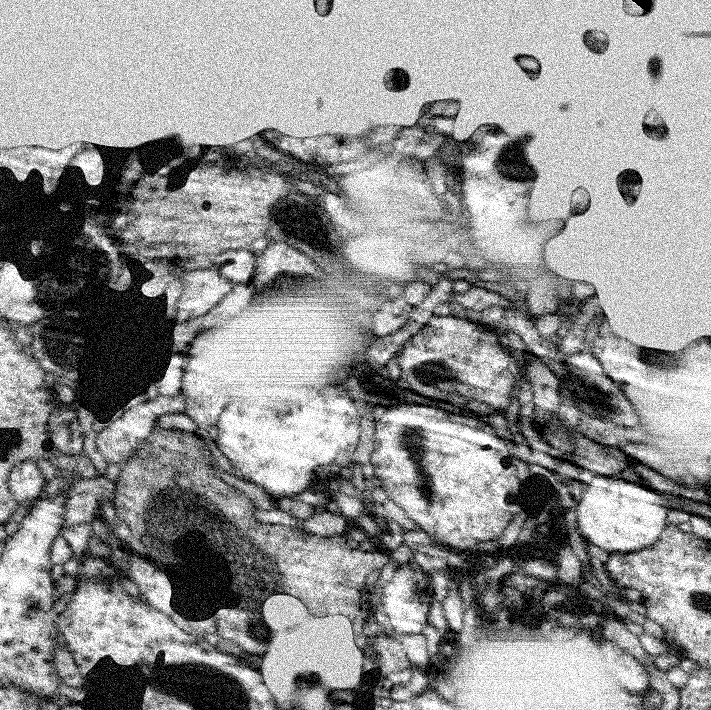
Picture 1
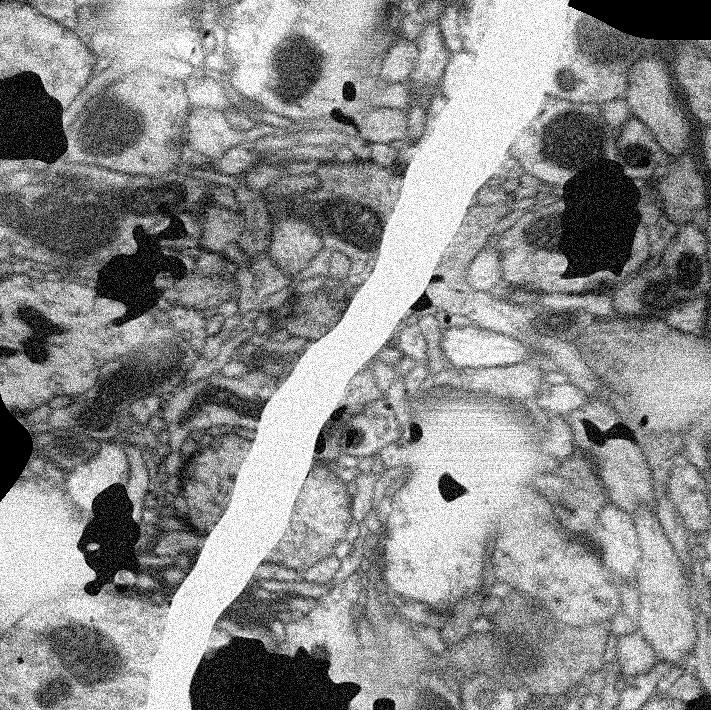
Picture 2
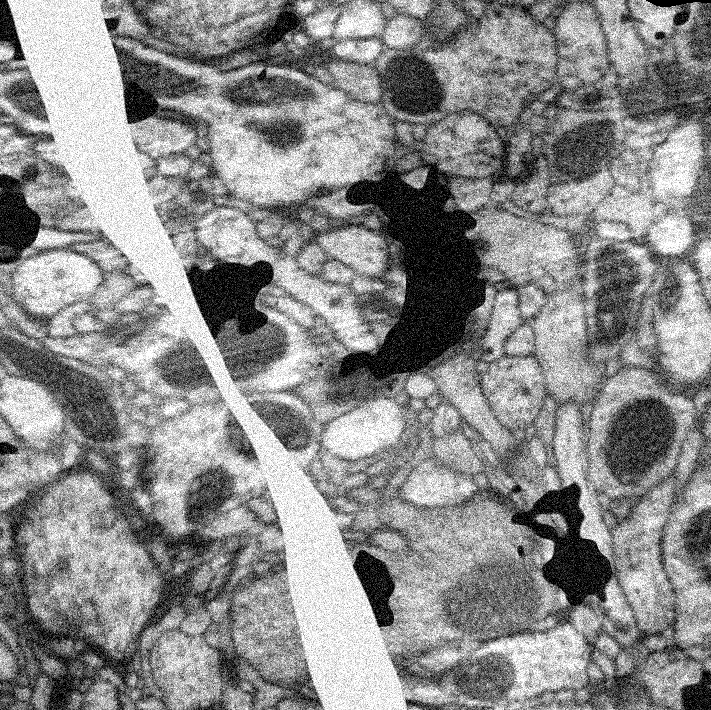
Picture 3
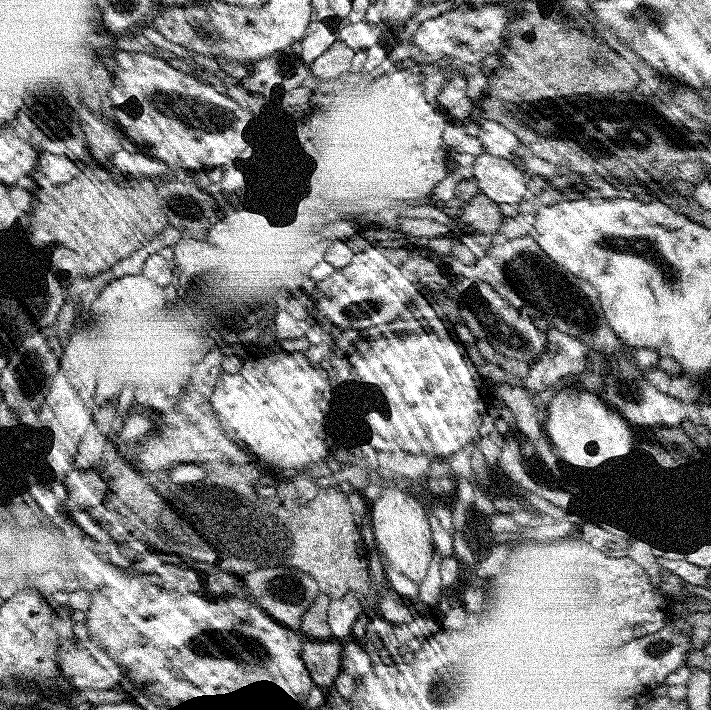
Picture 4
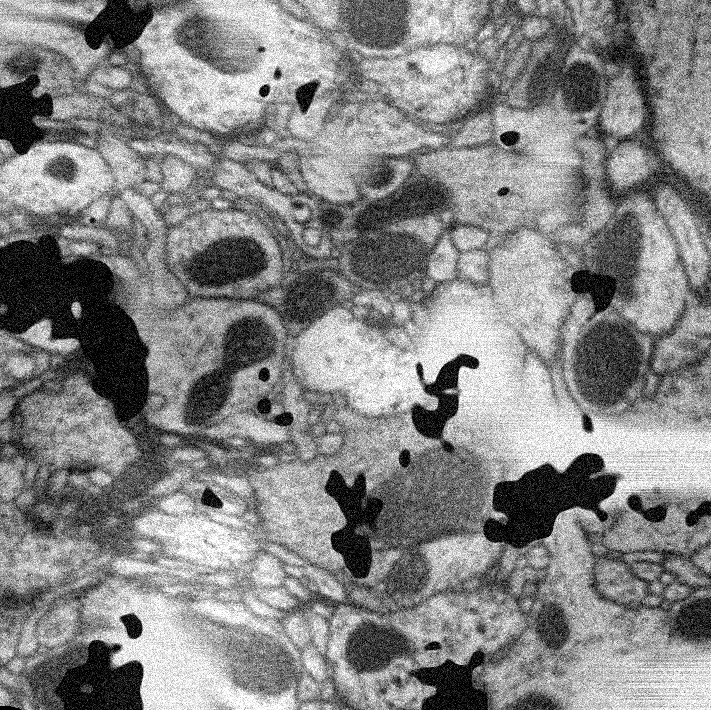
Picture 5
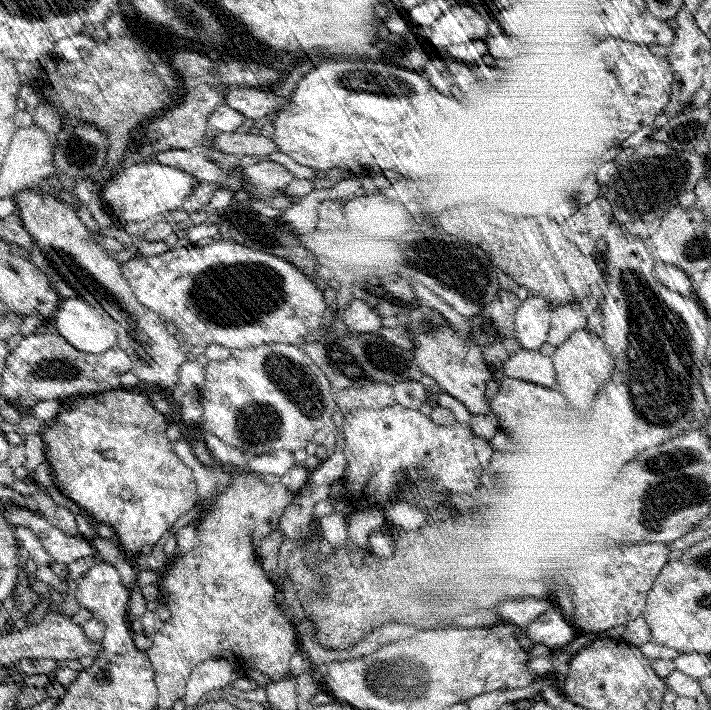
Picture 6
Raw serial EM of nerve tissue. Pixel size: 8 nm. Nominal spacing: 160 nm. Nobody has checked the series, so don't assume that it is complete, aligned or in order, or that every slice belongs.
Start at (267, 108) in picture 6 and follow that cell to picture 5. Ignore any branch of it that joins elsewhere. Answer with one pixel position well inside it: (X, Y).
(82, 50)

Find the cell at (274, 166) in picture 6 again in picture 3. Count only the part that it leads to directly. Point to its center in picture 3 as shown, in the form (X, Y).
(231, 236)

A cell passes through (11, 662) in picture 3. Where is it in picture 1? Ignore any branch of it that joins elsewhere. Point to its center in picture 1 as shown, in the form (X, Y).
(625, 668)

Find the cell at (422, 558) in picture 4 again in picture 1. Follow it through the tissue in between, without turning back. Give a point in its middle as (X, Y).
(406, 600)

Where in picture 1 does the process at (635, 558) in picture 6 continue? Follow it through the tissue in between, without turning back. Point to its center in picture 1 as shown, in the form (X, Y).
(25, 481)

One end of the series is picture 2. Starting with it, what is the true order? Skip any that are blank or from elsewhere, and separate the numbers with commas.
2, 4, 1, 5, 3, 6

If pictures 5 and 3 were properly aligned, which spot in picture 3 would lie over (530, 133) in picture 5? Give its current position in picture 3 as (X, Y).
(572, 208)

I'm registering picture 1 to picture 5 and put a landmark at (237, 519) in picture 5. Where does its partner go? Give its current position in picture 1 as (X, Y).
(379, 619)

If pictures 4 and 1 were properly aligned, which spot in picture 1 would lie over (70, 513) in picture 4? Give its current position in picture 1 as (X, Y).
(83, 480)

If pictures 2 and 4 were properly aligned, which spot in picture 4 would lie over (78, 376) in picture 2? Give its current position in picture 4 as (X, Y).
(630, 315)

